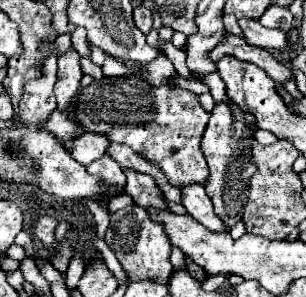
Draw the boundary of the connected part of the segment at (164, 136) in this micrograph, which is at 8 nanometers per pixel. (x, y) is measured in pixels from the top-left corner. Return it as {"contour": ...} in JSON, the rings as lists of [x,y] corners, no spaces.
{"contour":[[[132,75],[102,77],[100,81],[92,81],[88,87],[82,87],[76,93],[76,97],[72,99],[72,109],[74,109],[74,121],[80,127],[84,127],[86,131],[100,133],[110,141],[132,147],[138,155],[142,155],[150,163],[156,163],[174,187],[182,187],[188,183],[204,183],[208,179],[208,165],[200,151],[200,139],[204,135],[210,113],[204,111],[196,93],[184,91],[178,87],[170,89],[168,85],[152,87],[146,81],[140,81],[138,77],[132,77]]]}

